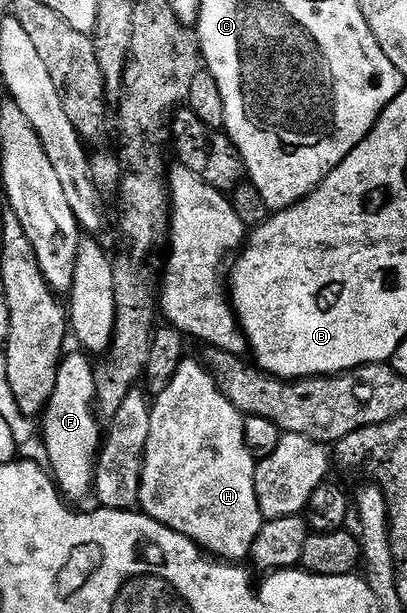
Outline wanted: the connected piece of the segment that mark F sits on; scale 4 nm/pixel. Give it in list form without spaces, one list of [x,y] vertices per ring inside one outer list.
[[[75,350],[75,353],[66,353],[59,363],[58,374],[54,392],[50,402],[41,418],[41,438],[45,440],[45,448],[49,456],[47,461],[49,470],[58,486],[60,493],[70,501],[83,500],[92,495],[94,485],[94,473],[103,442],[103,432],[95,416],[95,396],[99,394],[99,380],[95,378],[95,372],[90,362],[92,360],[86,353]]]

